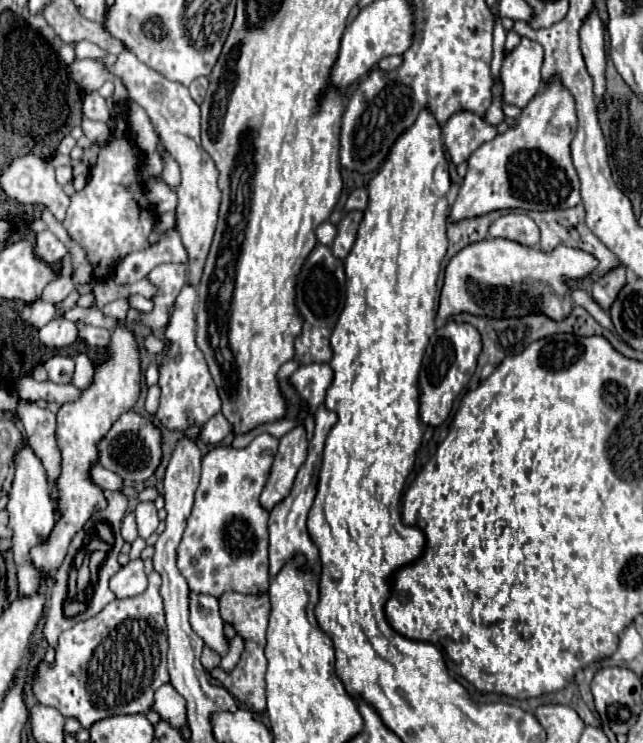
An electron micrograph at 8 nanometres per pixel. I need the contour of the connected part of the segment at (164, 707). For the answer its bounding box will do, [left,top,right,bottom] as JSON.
[153,684,185,726]

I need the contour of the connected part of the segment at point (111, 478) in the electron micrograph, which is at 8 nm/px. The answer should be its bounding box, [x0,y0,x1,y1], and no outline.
[93,464,125,490]

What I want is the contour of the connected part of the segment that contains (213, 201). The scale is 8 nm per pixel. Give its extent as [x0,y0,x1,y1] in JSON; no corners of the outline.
[113,50,221,284]

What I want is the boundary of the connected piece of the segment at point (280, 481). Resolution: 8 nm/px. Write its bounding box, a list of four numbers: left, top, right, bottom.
[261,424,307,510]

